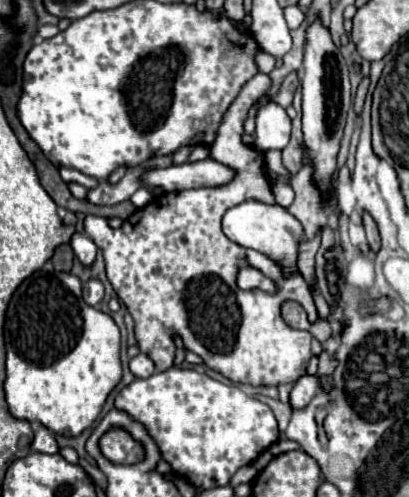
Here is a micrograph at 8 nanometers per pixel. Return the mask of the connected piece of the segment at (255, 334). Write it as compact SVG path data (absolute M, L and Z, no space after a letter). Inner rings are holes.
M257 73L253 79L249 79L239 97L233 101L233 105L227 109L219 131L217 139L209 145L209 155L235 169L235 179L233 183L215 187L215 189L187 189L179 193L163 193L159 197L153 197L151 203L143 209L137 209L119 229L111 229L107 219L97 215L87 215L83 221L85 233L93 239L97 247L101 247L103 257L105 257L105 267L107 267L107 279L125 303L127 311L135 319L135 337L139 343L141 353L149 355L157 371L165 371L173 365L175 357L175 345L173 345L173 335L181 335L183 345L187 351L197 353L207 367L223 373L235 383L249 383L249 385L281 385L281 383L295 383L299 377L305 375L307 371L307 361L311 359L311 339L313 335L309 331L295 331L291 329L283 319L281 319L281 303L287 299L293 299L303 305L303 309L309 315L309 323L317 321L317 311L313 303L313 295L303 281L301 275L295 275L293 279L283 279L279 267L265 257L259 251L239 247L237 243L229 241L223 231L221 231L221 217L231 205L239 205L241 201L254 199L268 205L275 204L275 197L272 193L267 179L261 173L263 167L263 155L241 143L243 135L243 123L247 119L247 111L269 91L271 79L265 73ZM241 267L255 267L267 277L275 279L279 285L279 293L269 295L261 289L249 289L243 291L237 285L237 273Z

